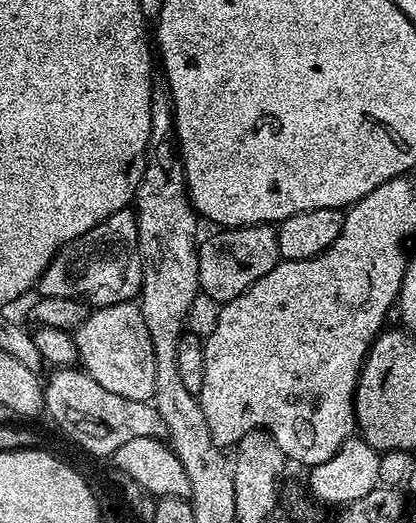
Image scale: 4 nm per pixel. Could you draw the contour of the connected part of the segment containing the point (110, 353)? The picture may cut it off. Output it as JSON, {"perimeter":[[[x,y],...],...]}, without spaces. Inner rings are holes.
{"perimeter":[[[135,301],[101,306],[74,331],[78,362],[106,392],[118,392],[126,400],[149,401],[154,392],[154,352],[144,318]]]}

